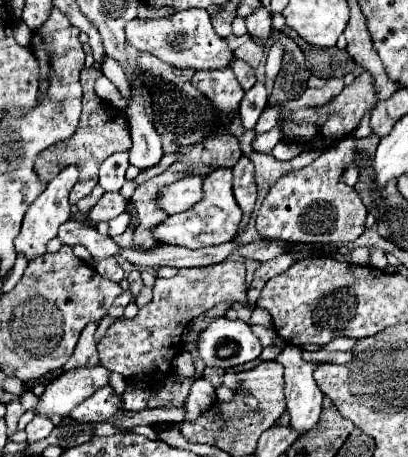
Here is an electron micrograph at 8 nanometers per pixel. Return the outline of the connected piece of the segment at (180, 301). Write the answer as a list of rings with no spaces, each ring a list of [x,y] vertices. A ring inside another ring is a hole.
[[[222,261],[218,265],[212,267],[186,267],[186,269],[178,269],[178,275],[174,275],[172,279],[156,279],[154,283],[154,297],[148,305],[140,307],[138,315],[134,319],[112,319],[110,315],[106,315],[98,329],[96,329],[96,341],[100,341],[98,345],[98,353],[100,353],[100,363],[108,369],[108,371],[120,371],[124,377],[142,377],[142,375],[150,375],[150,373],[168,373],[172,369],[172,359],[178,349],[180,343],[180,335],[184,331],[184,327],[198,315],[202,315],[204,311],[212,309],[216,303],[224,303],[224,301],[234,301],[234,303],[242,303],[250,309],[254,309],[254,305],[248,303],[246,297],[246,279],[244,279],[246,271],[244,271],[244,263],[238,261]]]

